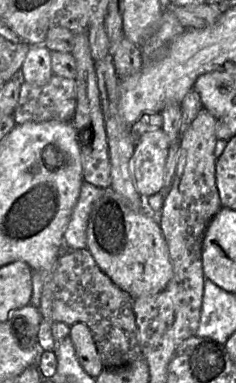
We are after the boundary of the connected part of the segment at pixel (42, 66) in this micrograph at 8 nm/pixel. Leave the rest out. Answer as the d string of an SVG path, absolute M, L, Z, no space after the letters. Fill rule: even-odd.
M44 44L30 46L19 75L23 82L46 85L53 75L50 50Z

